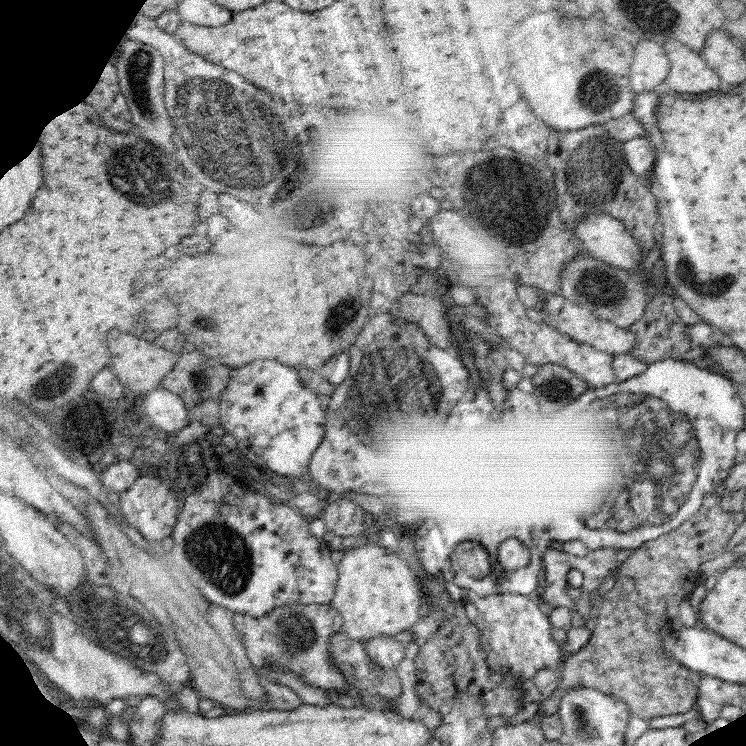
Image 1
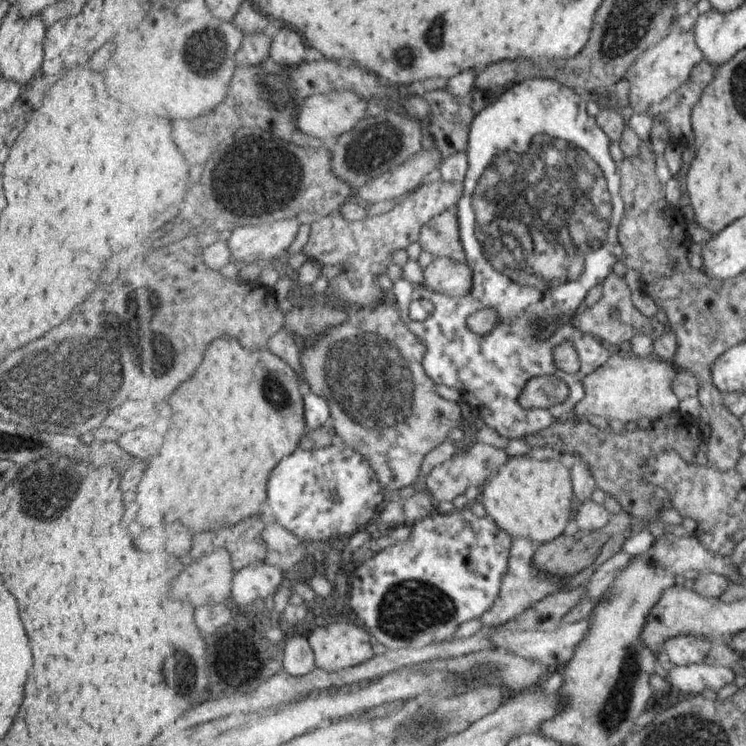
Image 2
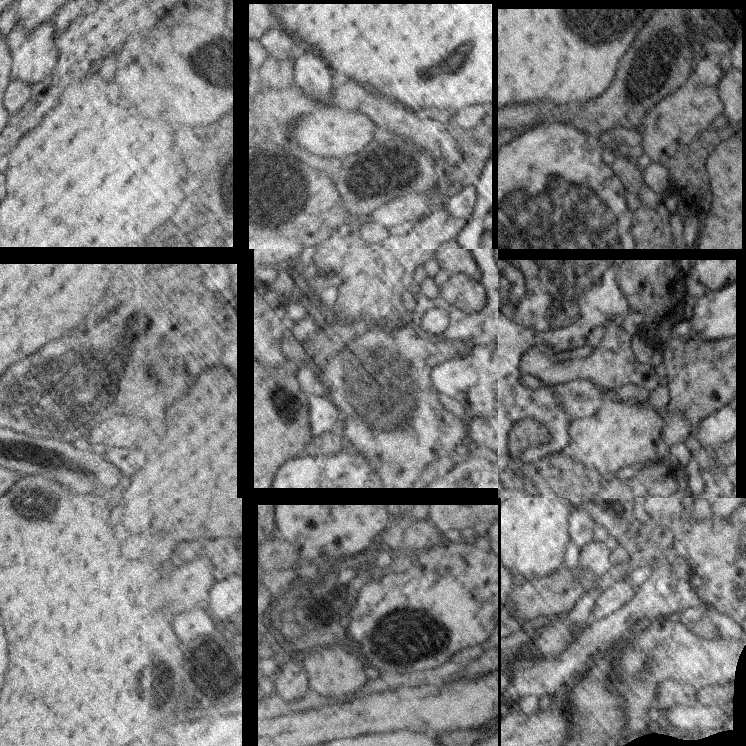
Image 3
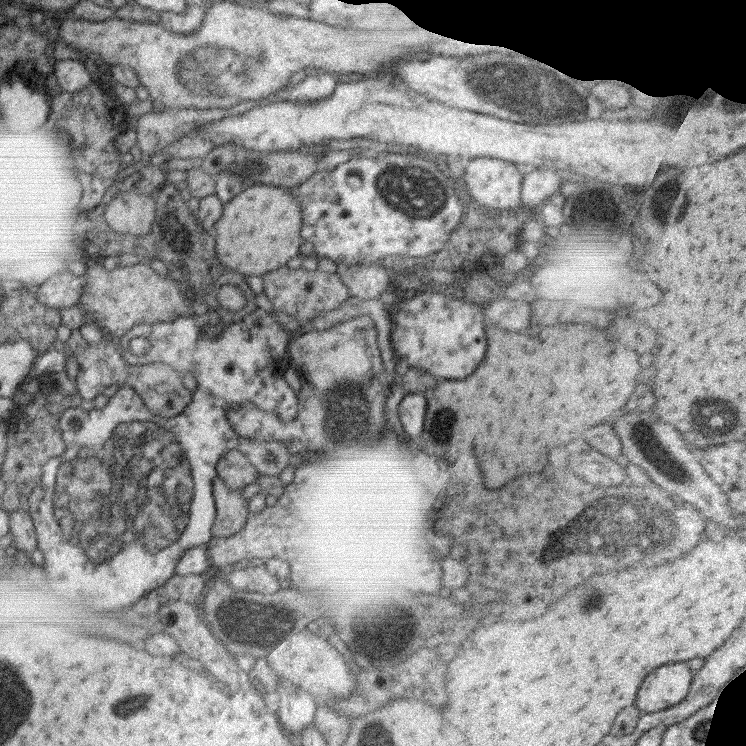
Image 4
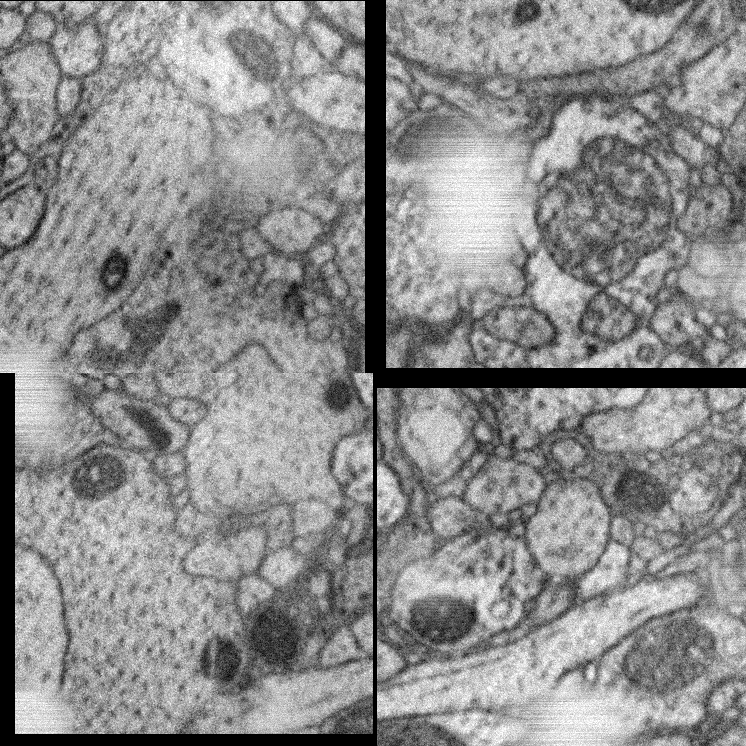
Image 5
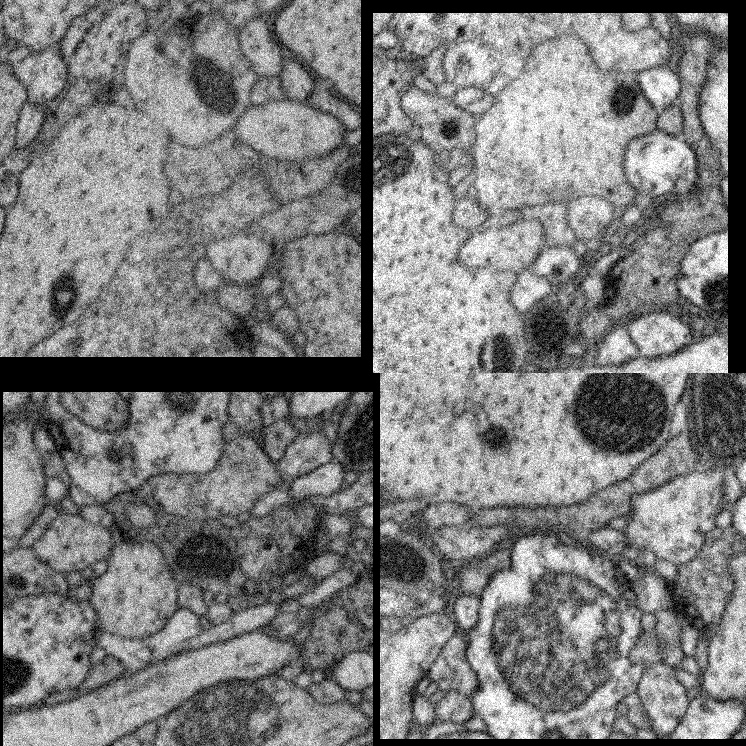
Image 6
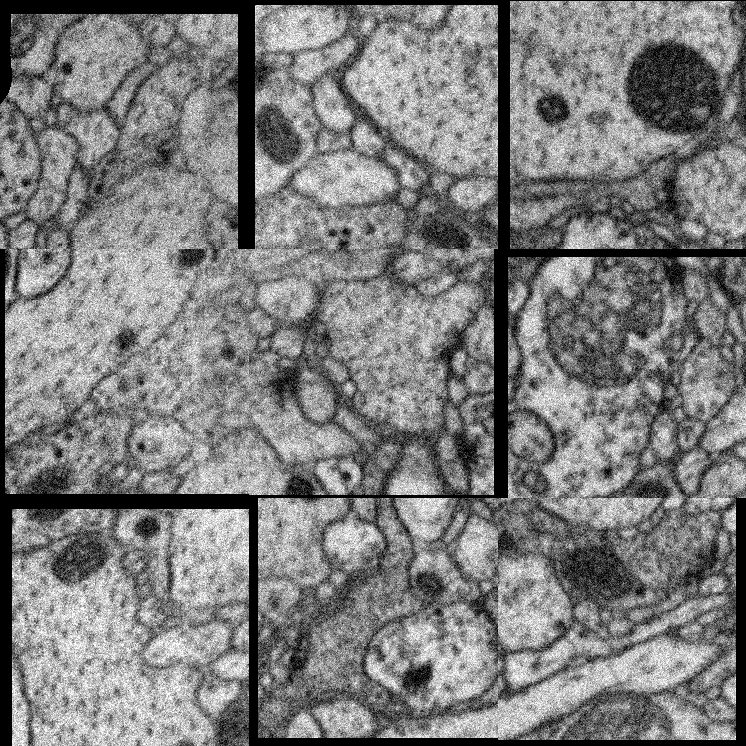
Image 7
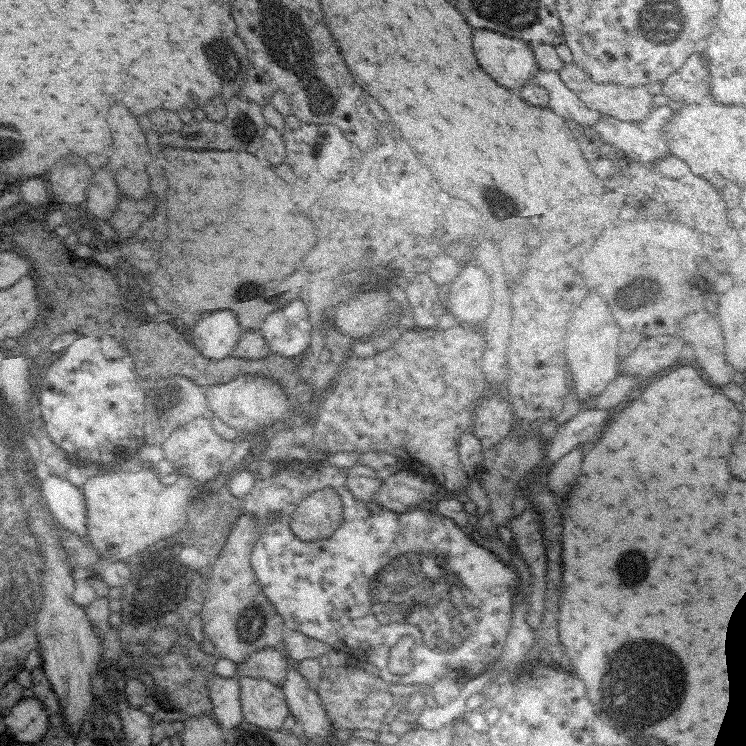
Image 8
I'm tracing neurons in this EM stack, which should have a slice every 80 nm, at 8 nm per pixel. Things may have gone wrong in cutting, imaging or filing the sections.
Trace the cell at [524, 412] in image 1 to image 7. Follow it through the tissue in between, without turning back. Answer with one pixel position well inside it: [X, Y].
[483, 378]

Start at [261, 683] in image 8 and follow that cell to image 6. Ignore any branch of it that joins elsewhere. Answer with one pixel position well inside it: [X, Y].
[312, 451]

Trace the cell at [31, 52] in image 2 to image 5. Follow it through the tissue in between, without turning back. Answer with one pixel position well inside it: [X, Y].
[78, 51]

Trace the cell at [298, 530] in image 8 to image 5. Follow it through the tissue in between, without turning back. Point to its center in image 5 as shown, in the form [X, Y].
[525, 325]

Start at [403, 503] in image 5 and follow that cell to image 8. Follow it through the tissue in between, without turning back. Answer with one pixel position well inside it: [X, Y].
[215, 335]

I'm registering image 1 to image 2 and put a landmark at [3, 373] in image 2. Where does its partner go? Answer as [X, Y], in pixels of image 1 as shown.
[210, 81]

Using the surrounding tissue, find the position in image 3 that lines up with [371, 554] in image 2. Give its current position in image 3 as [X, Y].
[372, 577]

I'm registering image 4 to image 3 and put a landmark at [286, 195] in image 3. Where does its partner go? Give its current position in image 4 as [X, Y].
[363, 618]

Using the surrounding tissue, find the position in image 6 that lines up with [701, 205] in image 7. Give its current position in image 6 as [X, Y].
[647, 531]

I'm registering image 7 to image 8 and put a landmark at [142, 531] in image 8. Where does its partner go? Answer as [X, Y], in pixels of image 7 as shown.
[542, 598]

